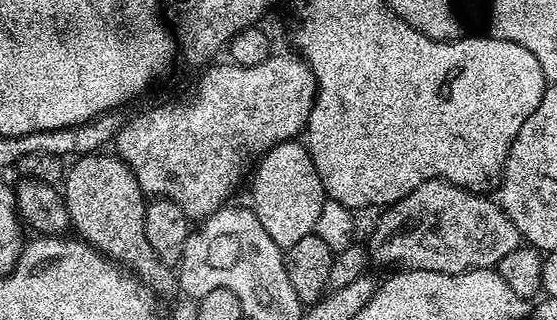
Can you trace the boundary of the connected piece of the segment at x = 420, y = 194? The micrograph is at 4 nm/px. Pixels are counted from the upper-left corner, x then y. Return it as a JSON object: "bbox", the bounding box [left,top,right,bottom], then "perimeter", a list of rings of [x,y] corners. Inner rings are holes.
{"bbox":[365,179,521,273],"perimeter":[[[429,179],[425,183],[421,183],[421,187],[417,187],[409,195],[405,195],[405,199],[401,199],[396,205],[384,208],[380,213],[383,214],[380,215],[379,222],[376,223],[375,230],[371,233],[371,238],[365,241],[365,248],[372,266],[395,265],[391,267],[398,267],[403,271],[408,269],[424,269],[425,271],[437,271],[438,273],[464,273],[470,269],[497,267],[501,263],[501,259],[505,259],[505,255],[509,255],[509,251],[519,248],[521,244],[517,227],[513,227],[513,219],[509,219],[509,215],[505,215],[505,211],[498,200],[492,199],[490,196],[482,193],[471,193],[468,189],[462,189],[453,183],[442,181],[441,179]]]}

